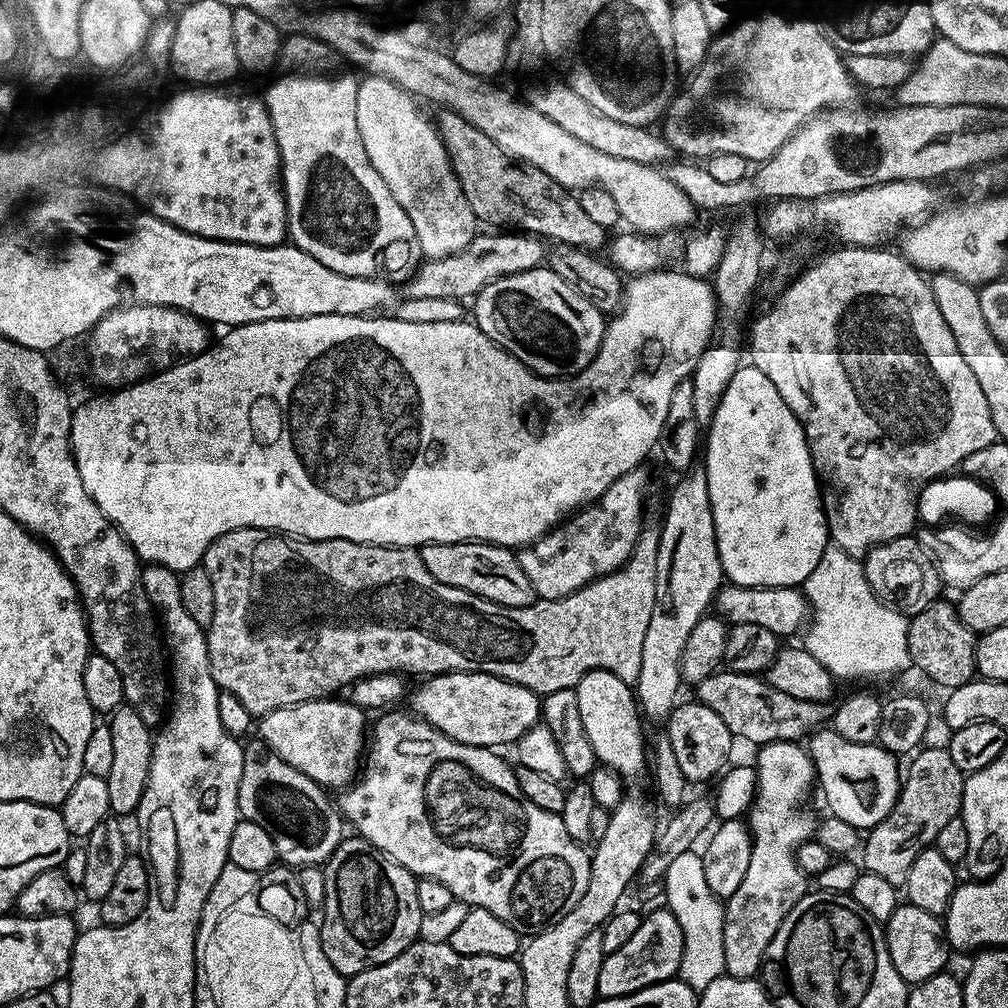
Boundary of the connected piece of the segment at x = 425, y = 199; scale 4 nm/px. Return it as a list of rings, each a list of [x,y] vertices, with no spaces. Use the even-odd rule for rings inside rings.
[[[365,75],[356,89],[362,146],[366,146],[370,162],[374,162],[374,170],[382,174],[382,182],[390,186],[390,194],[398,198],[398,206],[406,210],[406,218],[414,222],[421,253],[430,260],[458,254],[478,235],[478,221],[462,194],[433,121],[420,116],[421,105],[393,80]]]

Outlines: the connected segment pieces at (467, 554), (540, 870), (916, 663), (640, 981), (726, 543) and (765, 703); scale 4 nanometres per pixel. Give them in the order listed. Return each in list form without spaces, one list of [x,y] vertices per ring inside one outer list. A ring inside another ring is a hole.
[[[465,542],[463,544],[421,544],[418,548],[422,563],[438,582],[466,590],[507,608],[530,606],[538,598],[530,578],[519,564],[517,553],[501,544]]]
[[[400,710],[385,711],[381,715],[384,717],[373,728],[371,725],[370,743],[366,748],[366,759],[363,761],[362,771],[355,783],[345,787],[339,793],[340,800],[338,796],[340,814],[351,827],[352,824],[356,827],[353,828],[355,835],[378,846],[378,850],[382,850],[390,858],[394,858],[394,862],[398,862],[403,868],[410,870],[413,876],[436,879],[447,890],[450,890],[450,894],[455,896],[455,899],[474,908],[490,910],[490,914],[502,918],[502,922],[506,922],[521,934],[540,932],[543,928],[557,924],[566,914],[570,914],[570,910],[574,910],[574,906],[578,906],[578,898],[582,898],[582,894],[586,894],[586,882],[590,882],[592,861],[585,845],[572,840],[570,834],[566,834],[566,826],[562,826],[560,815],[546,810],[538,810],[538,806],[534,806],[534,802],[530,802],[530,798],[526,798],[526,794],[522,794],[513,765],[511,763],[508,765],[499,756],[499,751],[463,744],[454,738],[443,736],[439,730],[432,728],[419,716],[411,715],[407,711],[404,711],[405,713],[396,711]]]
[[[937,598],[929,602],[926,610],[911,617],[908,622],[908,645],[912,668],[922,675],[929,676],[944,690],[951,690],[970,682],[977,675],[976,642],[977,633],[971,632],[960,621],[958,608],[945,598]]]
[[[667,910],[645,915],[637,932],[621,948],[605,955],[602,970],[598,974],[598,997],[609,1000],[629,996],[652,984],[673,979],[680,971],[683,953],[684,939],[678,918],[674,918],[674,914]]]
[[[741,370],[737,372],[734,386],[722,394],[722,402],[714,414],[710,425],[712,437],[707,437],[706,451],[702,456],[702,467],[708,474],[708,488],[712,491],[712,513],[716,527],[716,541],[720,564],[724,568],[724,575],[733,584],[742,586],[762,586],[763,588],[795,588],[805,578],[808,572],[814,570],[817,559],[824,553],[826,547],[826,525],[824,522],[824,509],[818,506],[818,481],[816,471],[810,467],[808,458],[808,440],[800,431],[800,423],[794,419],[790,406],[782,402],[774,390],[774,382],[766,378],[766,374],[755,370]]]
[[[721,670],[710,674],[710,678],[702,678],[702,682],[695,685],[694,692],[696,692],[695,699],[699,703],[714,710],[714,714],[718,714],[718,718],[722,718],[722,722],[726,722],[726,726],[732,731],[732,735],[737,741],[749,740],[750,743],[756,744],[755,746],[763,746],[779,740],[803,741],[817,731],[823,725],[820,723],[823,720],[825,723],[830,716],[830,708],[827,703],[810,702],[806,698],[790,698],[790,694],[782,694],[774,686],[770,686],[767,679],[761,678],[759,675],[751,676],[741,672]]]

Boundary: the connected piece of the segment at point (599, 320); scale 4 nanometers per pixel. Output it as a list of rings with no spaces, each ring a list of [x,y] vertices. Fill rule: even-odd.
[[[547,266],[531,268],[490,282],[474,297],[476,327],[529,370],[545,378],[577,376],[598,354],[606,327],[605,313],[562,282]]]

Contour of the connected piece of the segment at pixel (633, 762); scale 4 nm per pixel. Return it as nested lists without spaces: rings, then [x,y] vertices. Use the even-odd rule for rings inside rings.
[[[594,670],[583,676],[576,683],[575,689],[578,694],[578,710],[582,714],[582,726],[586,726],[586,734],[590,738],[590,746],[594,746],[597,761],[622,778],[640,776],[643,772],[645,775],[646,740],[644,744],[644,728],[640,725],[642,712],[637,705],[633,685],[622,682],[622,678],[606,670]]]

